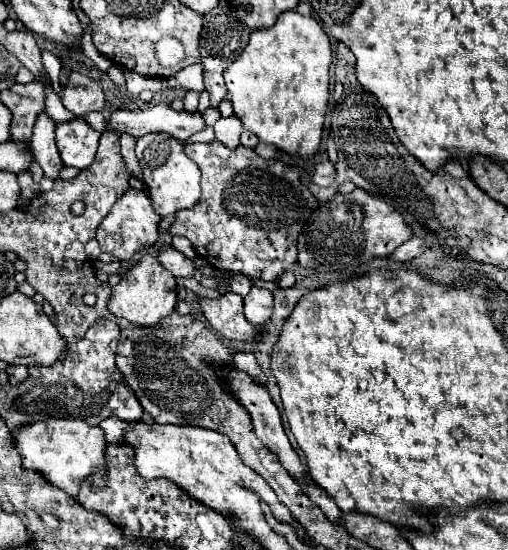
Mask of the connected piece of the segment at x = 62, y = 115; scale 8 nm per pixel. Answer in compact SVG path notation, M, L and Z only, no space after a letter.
M43 81L45 85L47 85L47 99L45 99L45 111L51 115L51 119L53 121L71 121L71 119L75 119L65 107L63 107L63 103L61 103L61 99L53 93L53 89L51 89L51 85L49 85L49 81Z

